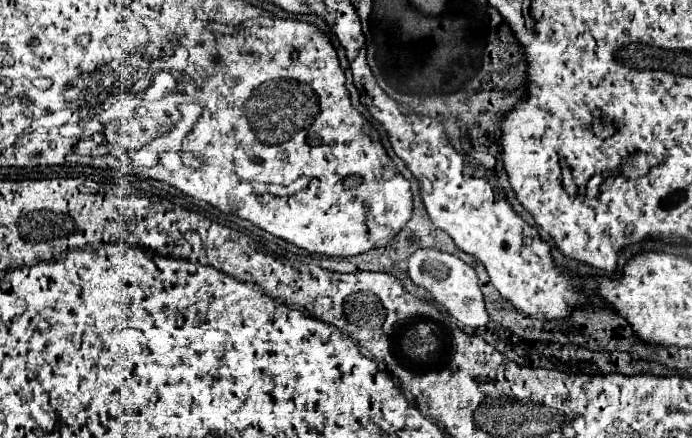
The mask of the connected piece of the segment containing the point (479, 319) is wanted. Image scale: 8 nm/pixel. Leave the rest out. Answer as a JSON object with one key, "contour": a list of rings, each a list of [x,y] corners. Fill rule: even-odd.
{"contour":[[[418,249],[408,259],[408,277],[414,285],[426,289],[434,301],[442,305],[456,321],[470,327],[484,327],[488,323],[488,313],[478,287],[478,275],[462,259],[438,249]]]}

